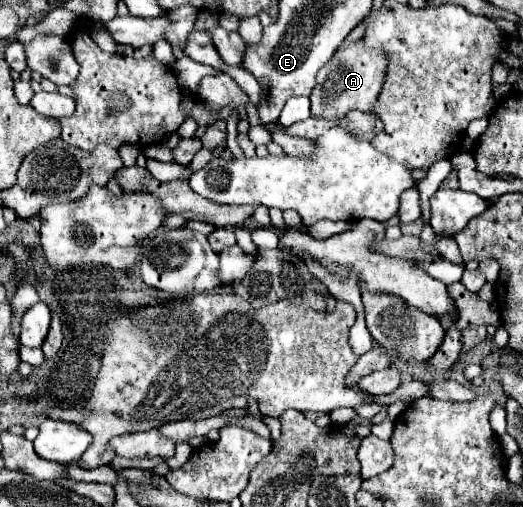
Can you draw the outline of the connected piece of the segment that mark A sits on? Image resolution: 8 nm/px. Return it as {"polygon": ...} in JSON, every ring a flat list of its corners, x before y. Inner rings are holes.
{"polygon":[[357,40,335,56,317,72,317,84,311,92,311,116,315,118,343,118,349,110,371,112,381,92,385,78,385,54,365,50,363,42]]}

